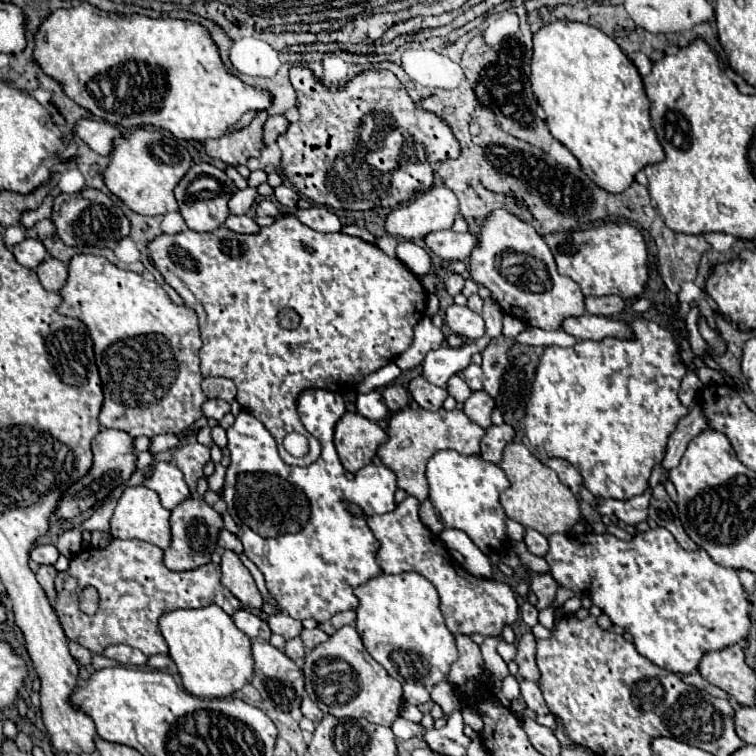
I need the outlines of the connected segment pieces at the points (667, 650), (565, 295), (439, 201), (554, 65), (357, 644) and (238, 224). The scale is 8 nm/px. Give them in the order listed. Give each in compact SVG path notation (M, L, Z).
M649 529L647 533L635 535L631 541L617 539L611 533L579 533L579 535L549 535L549 551L545 561L551 567L551 575L559 587L565 587L579 597L587 595L593 605L597 605L605 615L609 615L613 625L623 627L633 635L637 651L649 657L655 665L687 675L693 673L707 651L723 649L739 643L749 631L749 601L745 597L743 585L735 569L717 565L705 549L685 551L675 537L663 529Z
M493 209L481 221L477 239L479 243L469 257L471 279L485 285L507 315L527 325L555 331L565 317L579 317L585 313L581 289L573 279L557 273L555 259L545 239L529 223L505 209Z
M435 185L415 201L391 209L385 221L389 235L405 239L423 239L431 231L451 229L459 201L455 193L443 185Z
M553 21L541 27L533 35L531 85L533 93L537 93L539 105L547 115L551 135L579 159L581 169L601 189L609 193L621 193L635 181L637 171L665 159L665 151L651 127L649 99L643 91L641 75L627 59L627 55L619 49L619 45L601 29L571 21Z
M345 625L329 641L317 645L305 655L303 665L305 675L305 691L317 703L323 713L329 713L337 719L341 717L365 717L371 723L391 727L391 723L399 717L403 695L401 683L383 669L367 651L363 659L363 643L355 627Z
M229 215L225 227L237 233L257 233L259 225L249 215Z

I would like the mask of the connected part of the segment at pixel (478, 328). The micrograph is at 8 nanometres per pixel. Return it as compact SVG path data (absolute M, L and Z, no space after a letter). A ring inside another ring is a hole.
M451 305L447 309L447 317L445 317L447 325L451 327L453 333L477 341L479 337L483 337L485 333L485 325L479 313L471 311L469 307L459 307L459 305Z

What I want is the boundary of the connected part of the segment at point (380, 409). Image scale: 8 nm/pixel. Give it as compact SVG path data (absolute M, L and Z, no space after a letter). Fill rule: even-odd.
M379 391L359 393L355 399L355 407L357 407L359 415L363 415L365 419L371 419L371 421L381 421L389 415L389 409L385 407Z

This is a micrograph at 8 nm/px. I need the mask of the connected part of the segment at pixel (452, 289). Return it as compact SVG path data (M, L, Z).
M451 273L451 275L447 277L447 281L445 281L445 289L447 289L449 295L455 297L455 295L461 293L461 289L463 289L463 277L457 275L457 273Z

